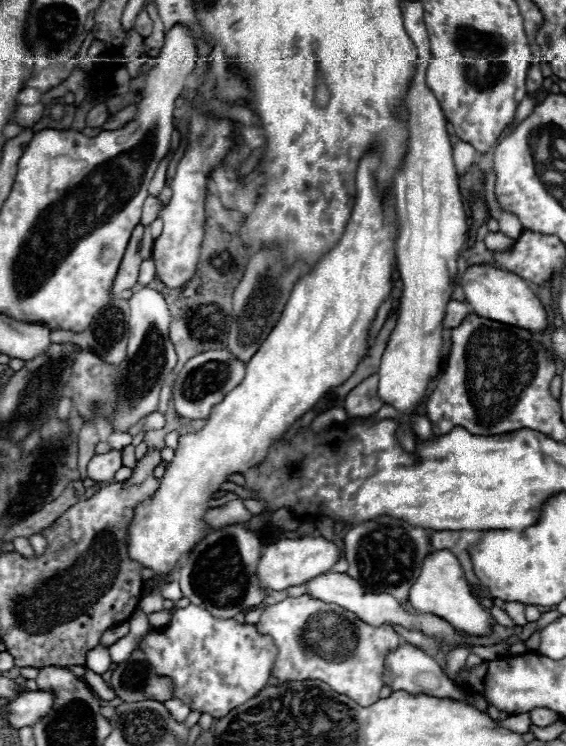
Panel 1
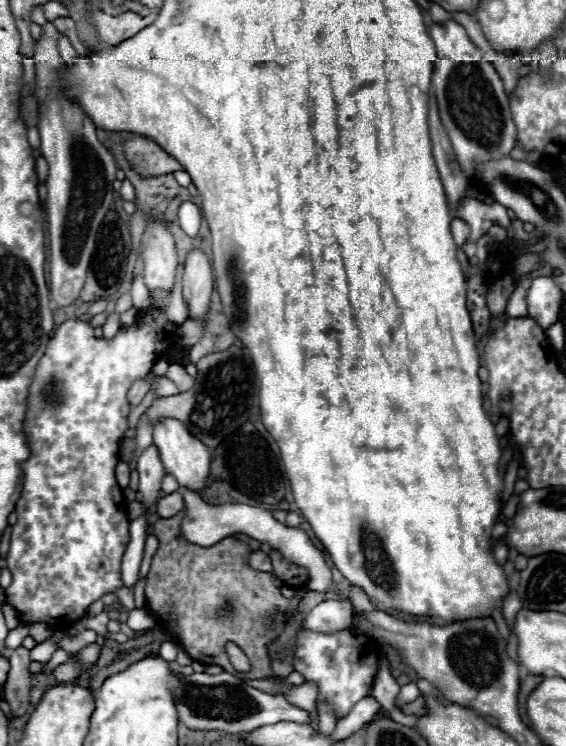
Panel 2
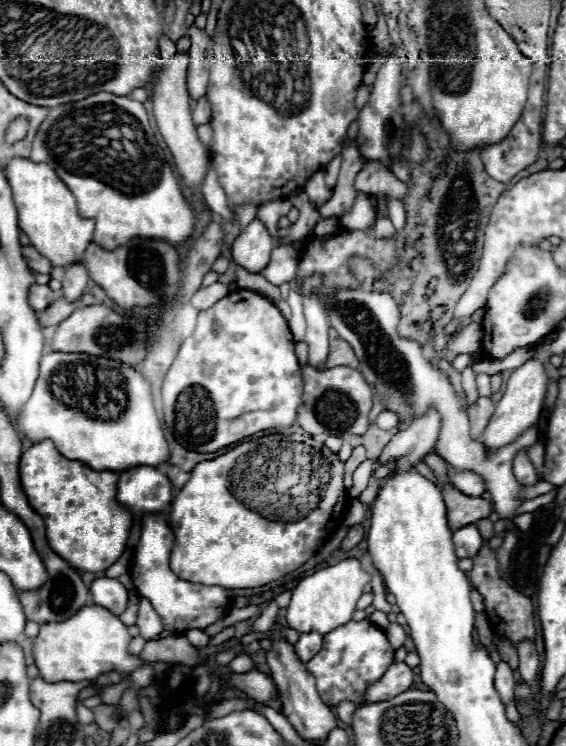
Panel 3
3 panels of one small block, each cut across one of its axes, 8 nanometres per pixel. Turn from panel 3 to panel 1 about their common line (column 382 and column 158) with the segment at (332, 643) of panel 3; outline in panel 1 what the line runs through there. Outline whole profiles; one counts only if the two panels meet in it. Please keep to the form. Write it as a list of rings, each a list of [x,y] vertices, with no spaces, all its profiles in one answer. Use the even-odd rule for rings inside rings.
[[[194,604],[178,608],[168,626],[146,636],[140,650],[160,676],[172,678],[174,698],[214,718],[226,716],[232,708],[256,696],[272,676],[276,660],[272,638],[258,634],[256,626],[238,624],[234,618],[216,620],[208,610]]]

